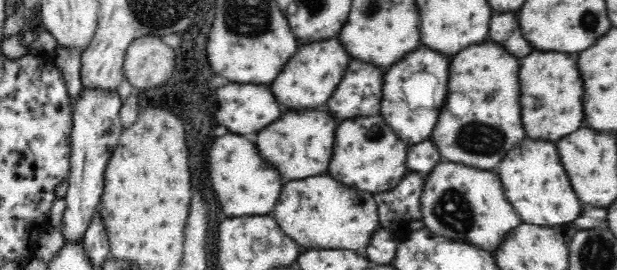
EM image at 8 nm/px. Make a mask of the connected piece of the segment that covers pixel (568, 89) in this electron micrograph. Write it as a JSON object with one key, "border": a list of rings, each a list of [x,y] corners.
{"border":[[[562,51],[532,52],[522,60],[520,82],[522,82],[522,120],[526,126],[526,134],[530,138],[558,140],[584,126],[584,80],[578,70],[578,60],[574,60],[572,54]]]}

